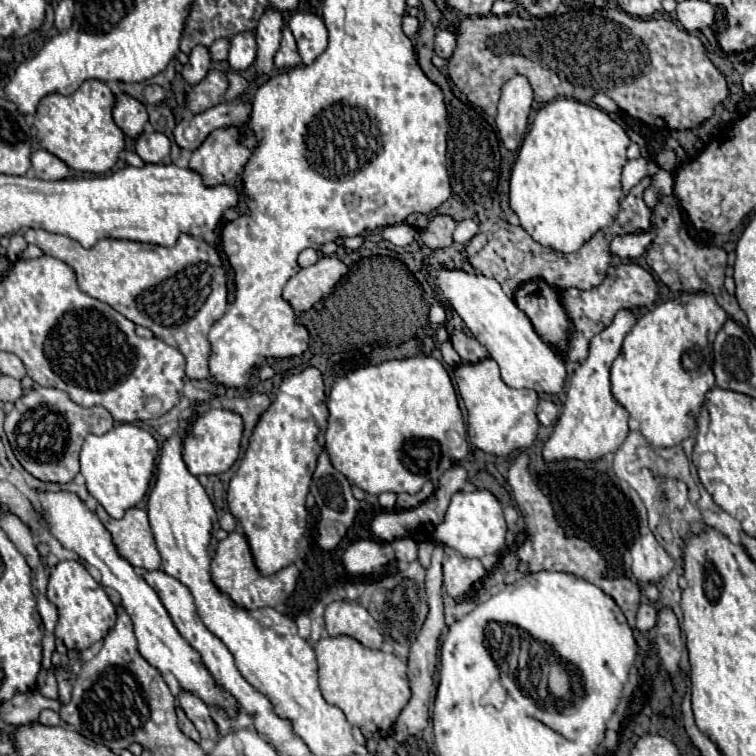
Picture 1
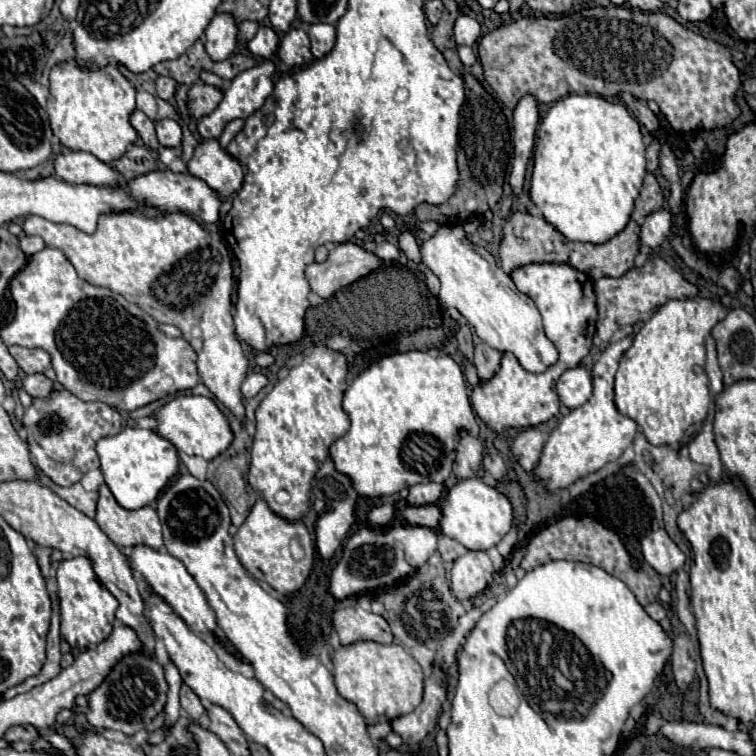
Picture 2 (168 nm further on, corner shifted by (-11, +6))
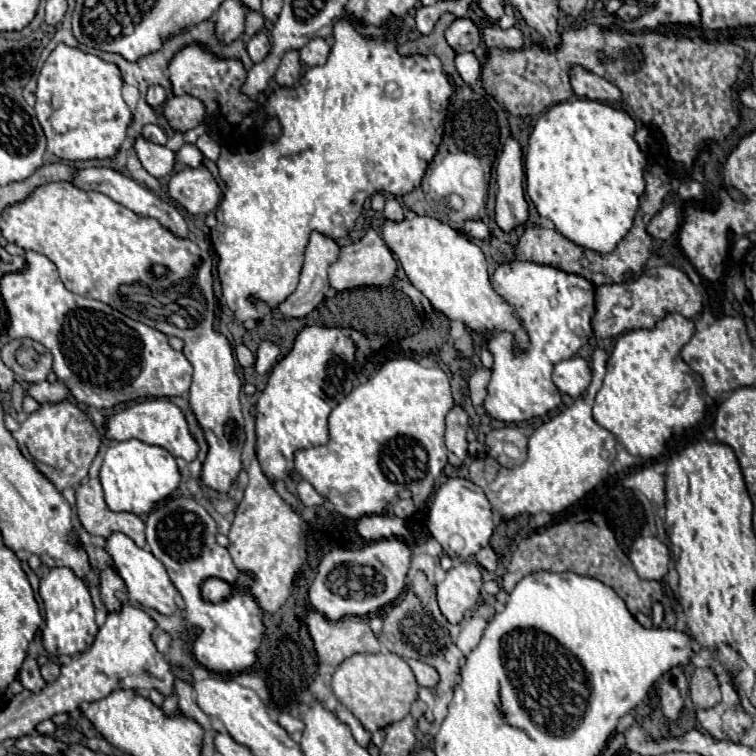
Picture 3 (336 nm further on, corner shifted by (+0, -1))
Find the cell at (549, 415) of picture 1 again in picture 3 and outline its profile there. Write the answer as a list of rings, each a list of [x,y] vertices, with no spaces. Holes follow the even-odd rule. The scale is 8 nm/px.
[[[572,357],[572,359],[560,361],[554,367],[552,379],[554,379],[556,387],[560,387],[562,393],[566,393],[572,399],[576,399],[586,391],[588,383],[592,379],[592,371],[590,371],[590,365],[588,365],[586,359]]]

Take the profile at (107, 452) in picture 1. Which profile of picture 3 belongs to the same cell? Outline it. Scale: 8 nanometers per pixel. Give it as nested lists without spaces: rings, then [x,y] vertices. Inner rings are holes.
[[[138,439],[120,441],[108,447],[100,469],[104,497],[112,511],[132,511],[134,515],[148,515],[150,509],[172,495],[180,485],[180,471],[176,459],[162,447],[146,445]]]

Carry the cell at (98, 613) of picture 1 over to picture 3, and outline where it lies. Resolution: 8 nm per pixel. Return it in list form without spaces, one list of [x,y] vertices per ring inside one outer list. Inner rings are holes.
[[[54,567],[50,573],[40,581],[40,597],[44,601],[44,619],[46,627],[42,631],[42,645],[52,655],[76,655],[86,651],[96,633],[96,621],[94,621],[94,605],[88,587],[82,579],[78,579],[68,567]]]

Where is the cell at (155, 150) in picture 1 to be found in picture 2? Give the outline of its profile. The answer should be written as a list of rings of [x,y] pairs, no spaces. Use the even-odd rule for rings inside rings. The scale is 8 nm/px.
[[[159,120],[155,122],[157,128],[157,140],[165,148],[177,148],[181,146],[181,126],[175,120]]]

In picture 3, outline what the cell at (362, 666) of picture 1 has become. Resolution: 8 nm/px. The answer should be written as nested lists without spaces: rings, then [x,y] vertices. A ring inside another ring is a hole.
[[[358,653],[348,657],[334,671],[332,691],[338,697],[338,701],[364,725],[364,729],[374,733],[376,729],[396,723],[410,713],[410,707],[418,697],[418,683],[414,679],[412,669],[400,655]]]

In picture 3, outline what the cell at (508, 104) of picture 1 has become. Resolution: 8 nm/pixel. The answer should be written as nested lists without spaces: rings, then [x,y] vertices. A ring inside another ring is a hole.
[[[514,137],[503,146],[498,167],[496,167],[496,223],[508,233],[528,221],[528,201],[524,197],[524,161],[522,149]]]

